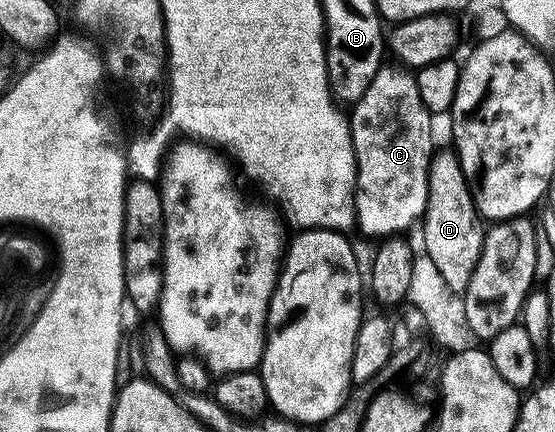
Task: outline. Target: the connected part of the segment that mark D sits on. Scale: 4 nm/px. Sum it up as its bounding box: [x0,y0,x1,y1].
[423,150,486,293]

